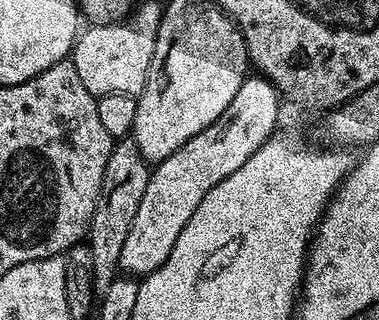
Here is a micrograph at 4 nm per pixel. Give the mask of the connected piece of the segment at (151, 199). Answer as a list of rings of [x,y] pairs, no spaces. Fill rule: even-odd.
[[[248,76],[244,80],[234,100],[209,127],[191,136],[176,152],[151,167],[146,192],[142,192],[142,204],[138,204],[126,244],[122,244],[120,270],[125,275],[147,276],[162,268],[170,256],[170,248],[174,248],[174,240],[178,240],[178,232],[186,228],[186,220],[190,220],[194,208],[202,204],[202,196],[206,196],[214,184],[238,172],[238,168],[277,133],[282,95],[267,78],[255,77]]]

